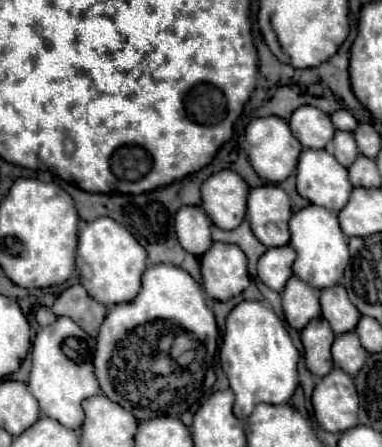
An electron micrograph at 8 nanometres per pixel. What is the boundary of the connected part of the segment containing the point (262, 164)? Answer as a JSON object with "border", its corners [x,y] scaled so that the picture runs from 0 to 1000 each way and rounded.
{"border":[[[670,264],[670,268],[660,268],[644,282],[644,318],[654,322],[649,358],[654,358],[660,376],[675,385],[681,398],[707,403],[707,407],[749,403],[764,389],[764,380],[775,376],[780,349],[791,340],[785,318],[759,295],[754,273],[743,273],[738,264]]]}

